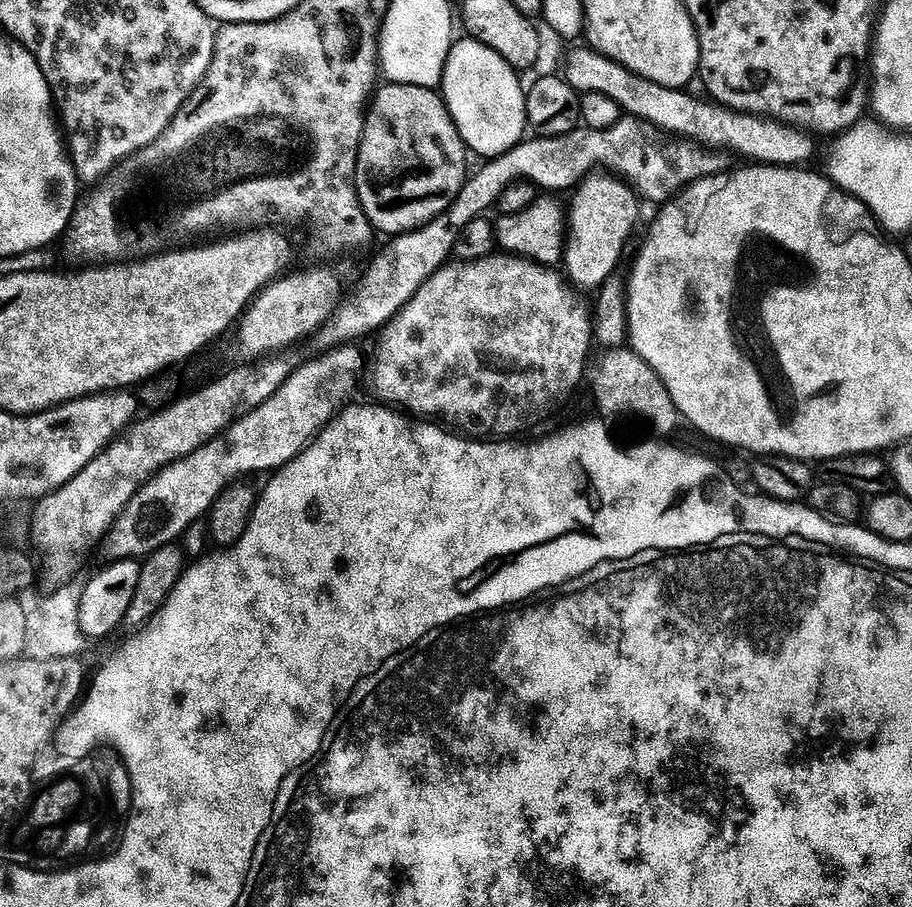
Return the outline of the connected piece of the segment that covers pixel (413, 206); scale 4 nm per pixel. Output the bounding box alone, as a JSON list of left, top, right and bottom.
[356,82,470,238]

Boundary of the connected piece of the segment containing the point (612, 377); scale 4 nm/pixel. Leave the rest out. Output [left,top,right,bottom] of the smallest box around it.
[586,347,682,436]

